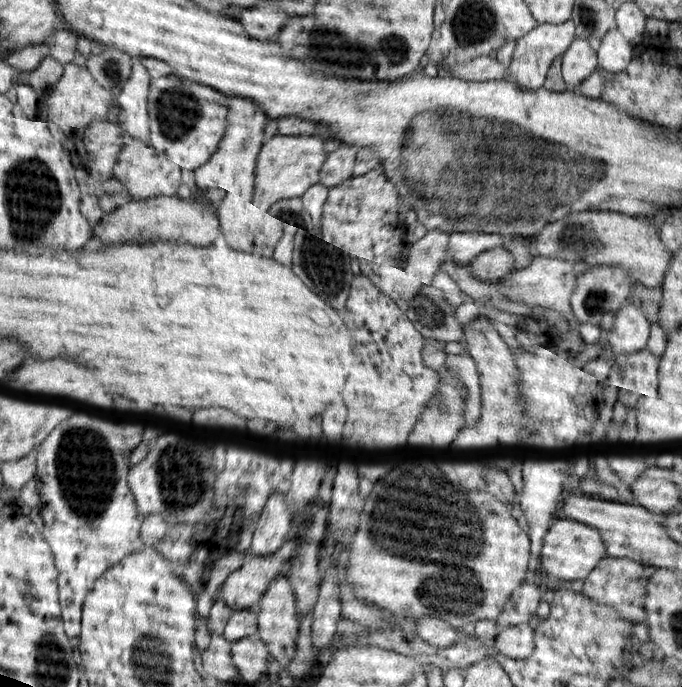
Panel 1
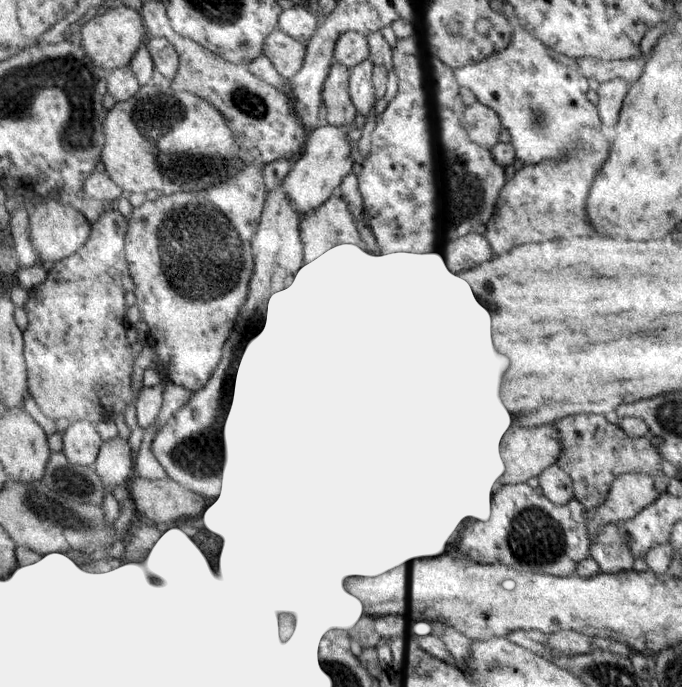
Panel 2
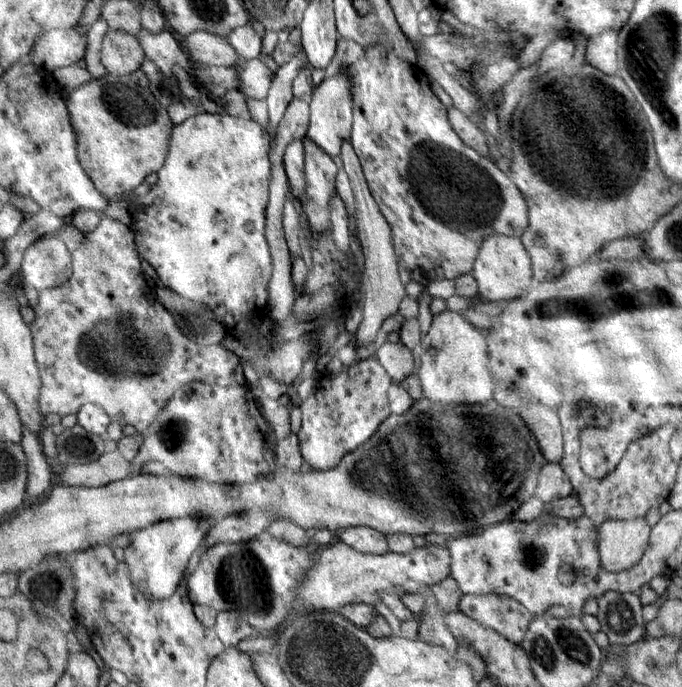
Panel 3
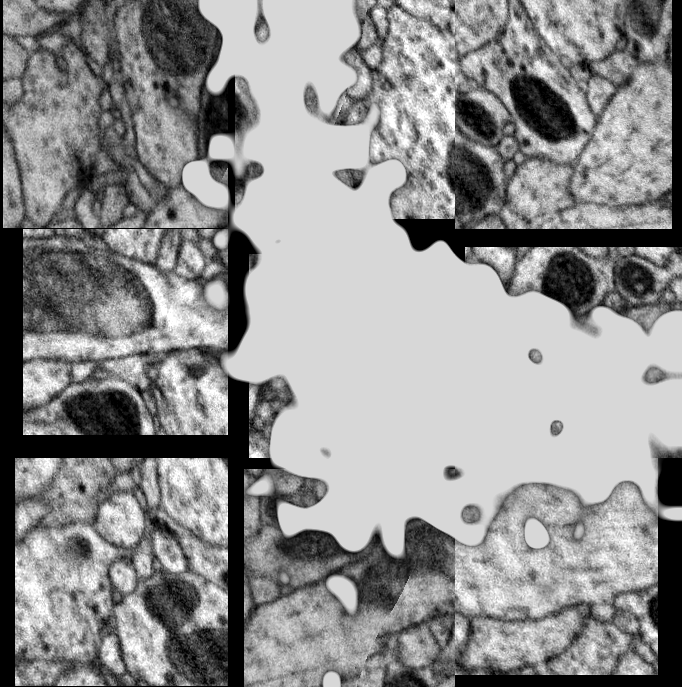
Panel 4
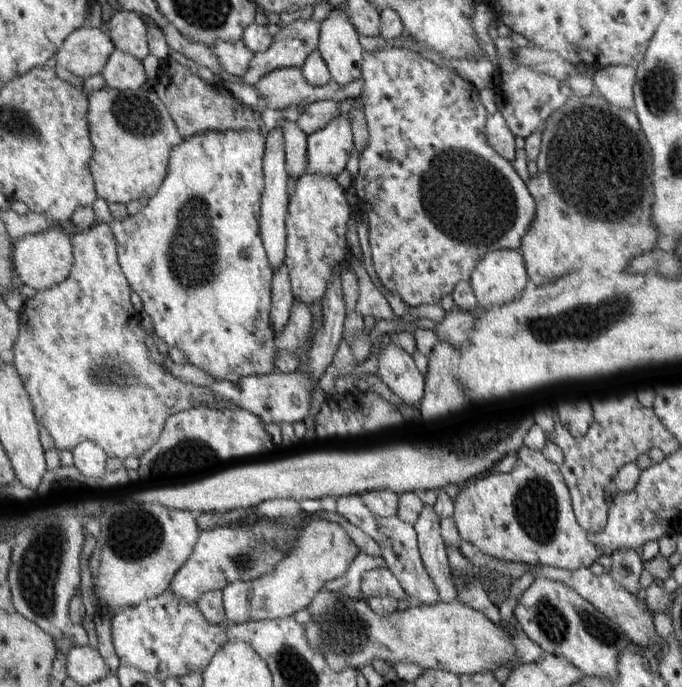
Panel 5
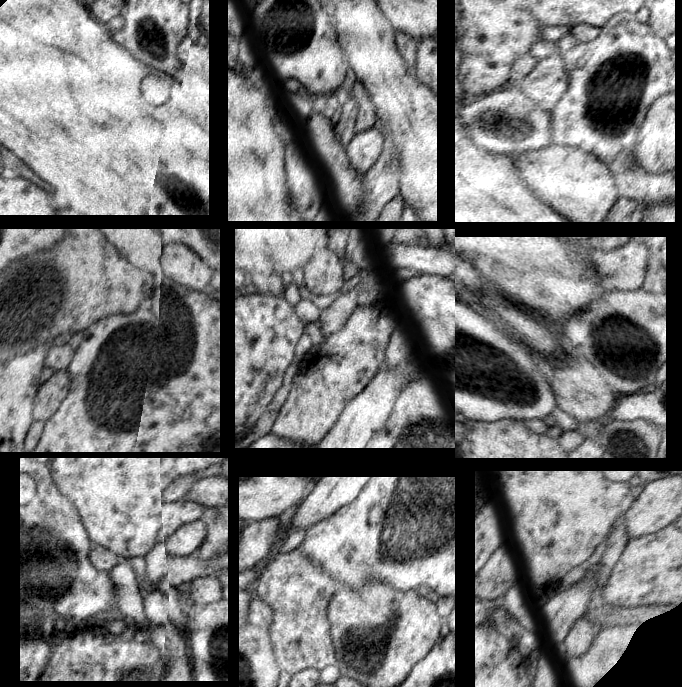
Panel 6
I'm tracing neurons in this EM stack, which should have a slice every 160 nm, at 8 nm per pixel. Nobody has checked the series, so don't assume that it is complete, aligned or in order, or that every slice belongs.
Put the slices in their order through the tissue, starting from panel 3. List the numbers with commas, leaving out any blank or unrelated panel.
3, 5, 6, 2, 4, 1

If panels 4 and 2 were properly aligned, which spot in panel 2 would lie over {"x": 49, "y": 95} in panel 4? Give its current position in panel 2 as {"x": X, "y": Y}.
{"x": 60, "y": 317}

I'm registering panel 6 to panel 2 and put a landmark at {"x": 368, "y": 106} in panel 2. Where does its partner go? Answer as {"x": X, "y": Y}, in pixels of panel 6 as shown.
{"x": 210, "y": 480}

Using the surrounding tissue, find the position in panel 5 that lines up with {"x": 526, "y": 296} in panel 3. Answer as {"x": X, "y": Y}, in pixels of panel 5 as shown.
{"x": 524, "y": 317}

